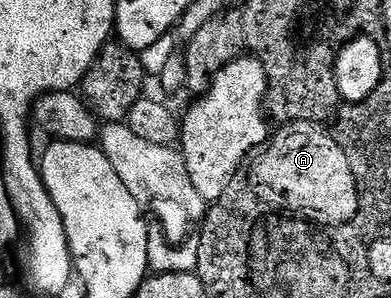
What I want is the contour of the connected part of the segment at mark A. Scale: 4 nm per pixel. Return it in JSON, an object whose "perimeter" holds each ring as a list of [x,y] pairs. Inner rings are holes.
{"perimeter":[[[292,121],[269,137],[258,161],[249,165],[248,181],[255,194],[271,209],[309,211],[312,219],[345,220],[349,223],[358,212],[356,178],[348,154],[320,124]]]}

